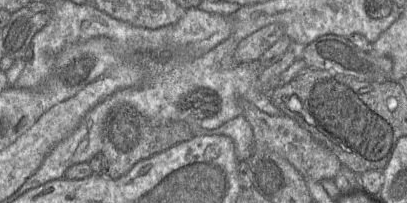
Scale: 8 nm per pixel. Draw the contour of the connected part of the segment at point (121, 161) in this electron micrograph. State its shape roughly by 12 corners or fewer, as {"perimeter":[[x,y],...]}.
{"perimeter":[[130,106],[103,125],[101,175],[191,139],[184,121],[150,123]]}

